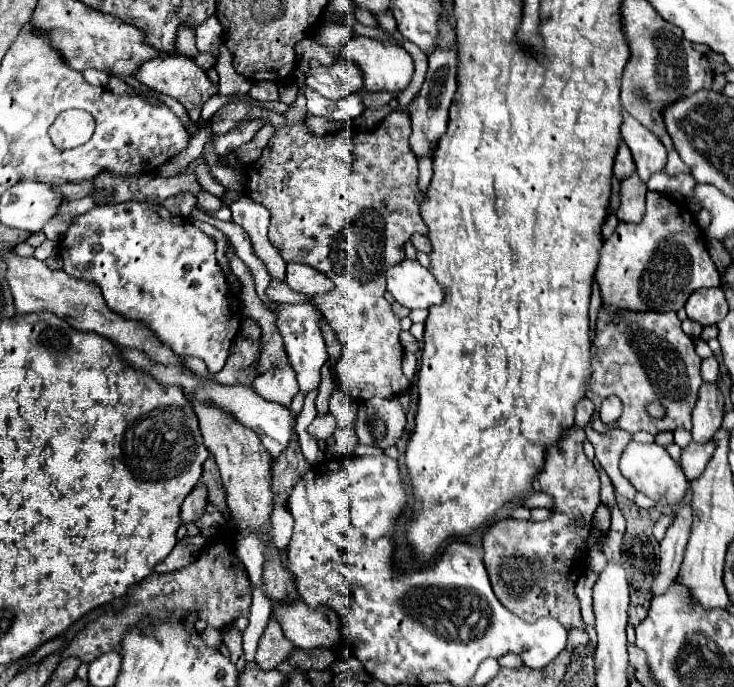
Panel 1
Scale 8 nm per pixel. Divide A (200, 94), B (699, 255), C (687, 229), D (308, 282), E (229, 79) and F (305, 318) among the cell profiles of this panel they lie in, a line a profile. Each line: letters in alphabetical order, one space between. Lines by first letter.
A
B C
D
E
F

